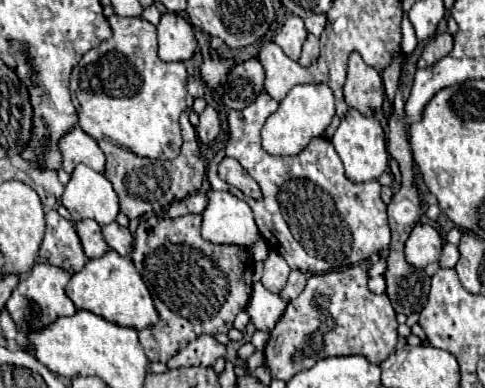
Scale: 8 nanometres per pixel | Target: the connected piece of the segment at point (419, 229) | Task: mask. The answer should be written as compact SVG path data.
M415 224L405 242L405 258L411 266L425 268L427 264L439 260L441 248L441 236L431 224Z

